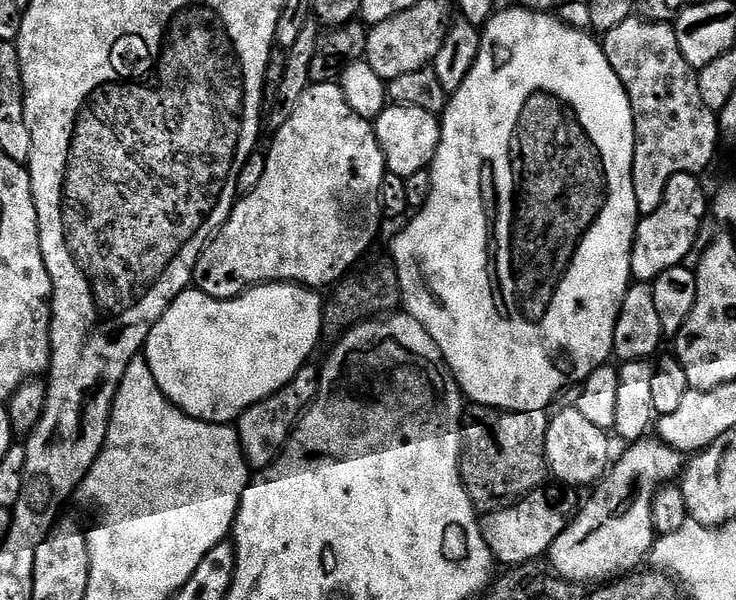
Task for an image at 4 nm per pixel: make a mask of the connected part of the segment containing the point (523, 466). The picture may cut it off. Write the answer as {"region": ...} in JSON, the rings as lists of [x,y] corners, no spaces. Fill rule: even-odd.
{"region":[[[469,407],[460,434],[460,477],[477,513],[487,514],[514,506],[549,479],[546,458],[547,411],[501,412]]]}

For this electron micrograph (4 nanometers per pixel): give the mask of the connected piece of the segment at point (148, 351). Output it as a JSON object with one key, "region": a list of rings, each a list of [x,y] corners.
{"region":[[[257,284],[254,288],[249,288],[243,296],[237,296],[234,300],[214,300],[209,296],[195,290],[184,291],[174,303],[169,306],[158,318],[158,322],[150,330],[148,340],[145,342],[142,355],[144,361],[150,368],[154,382],[160,388],[164,397],[170,401],[175,408],[180,408],[190,418],[201,420],[206,424],[232,424],[239,421],[240,415],[250,406],[265,400],[267,396],[272,396],[275,392],[280,392],[294,377],[301,368],[309,363],[312,351],[320,344],[320,331],[324,321],[324,300],[319,291],[306,288],[298,284]]]}

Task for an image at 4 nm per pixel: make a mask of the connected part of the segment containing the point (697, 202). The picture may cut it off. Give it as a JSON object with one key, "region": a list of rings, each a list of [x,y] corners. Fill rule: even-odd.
{"region":[[[678,174],[666,182],[662,202],[654,214],[643,217],[637,223],[636,237],[632,243],[632,279],[636,282],[651,282],[671,268],[681,267],[692,252],[696,239],[700,236],[700,227],[704,216],[709,215],[710,200],[704,197],[704,188],[699,179],[690,174]]]}

